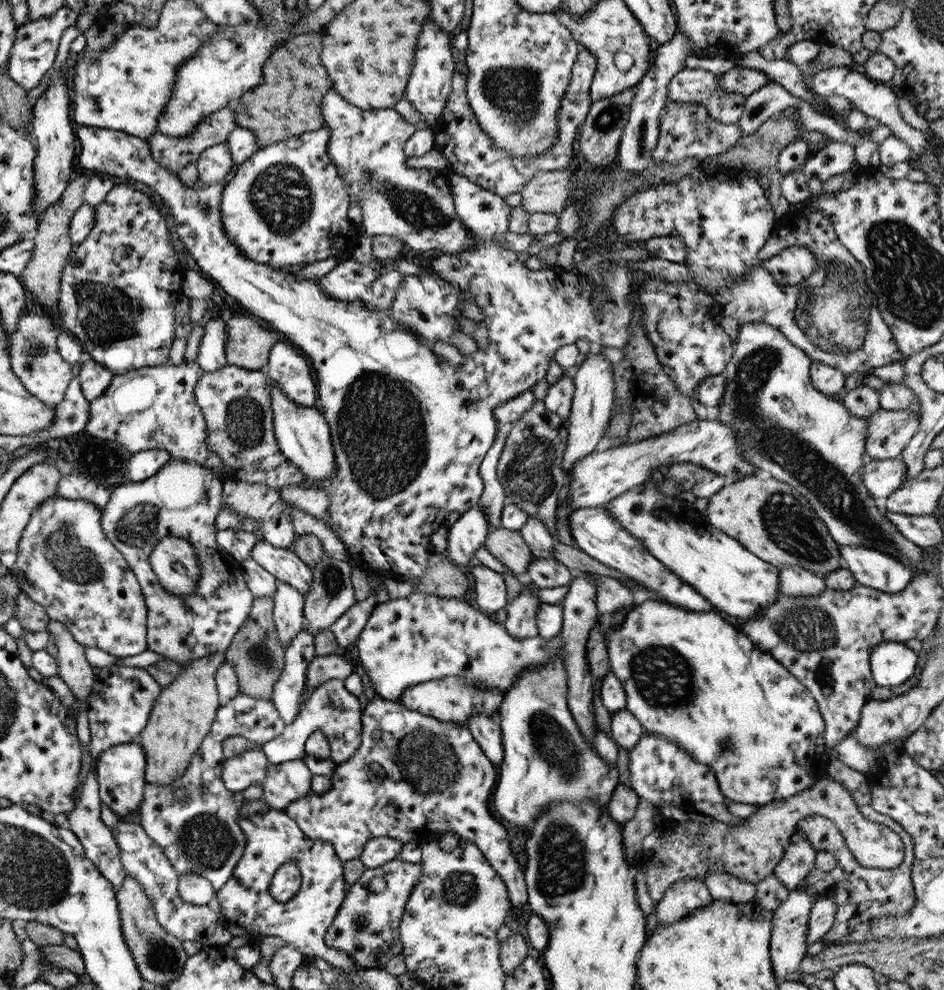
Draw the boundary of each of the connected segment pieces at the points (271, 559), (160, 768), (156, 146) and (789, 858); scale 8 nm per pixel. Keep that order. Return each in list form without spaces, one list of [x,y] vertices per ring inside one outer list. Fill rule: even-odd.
[[[260,539],[252,548],[249,559],[268,570],[278,581],[287,582],[304,595],[312,586],[312,569],[292,549],[277,548]]]
[[[214,652],[210,656],[193,660],[184,665],[184,671],[174,681],[162,687],[149,712],[148,722],[138,738],[146,753],[146,783],[172,784],[172,781],[184,775],[190,757],[202,745],[204,737],[210,732],[218,708],[221,707],[216,672],[225,661],[225,654],[222,652]]]
[[[229,105],[200,121],[188,137],[172,137],[156,129],[156,131],[150,135],[148,141],[156,163],[178,175],[184,165],[192,163],[192,161],[196,162],[198,157],[200,157],[200,153],[205,151],[206,148],[216,144],[226,143],[228,134],[236,127],[238,127],[238,123],[236,123],[236,113],[234,113],[231,105]]]
[[[795,827],[790,835],[790,843],[786,845],[784,856],[774,869],[774,876],[788,888],[794,891],[801,883],[802,878],[808,876],[812,868],[816,868],[815,857],[817,848],[804,837],[802,829]]]

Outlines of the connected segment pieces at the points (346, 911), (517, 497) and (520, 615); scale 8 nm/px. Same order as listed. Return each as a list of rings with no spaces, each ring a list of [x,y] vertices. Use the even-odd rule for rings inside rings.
[[[399,857],[376,868],[365,869],[364,874],[349,887],[348,893],[337,918],[328,928],[325,942],[338,948],[351,957],[364,970],[381,969],[396,955],[402,954],[403,946],[399,940],[400,918],[407,897],[416,881],[420,879],[422,864],[410,864]],[[372,880],[382,880],[384,888],[372,892],[368,884]]]
[[[537,400],[534,408],[530,409],[510,430],[496,469],[507,503],[516,504],[526,511],[528,516],[540,517],[552,536],[558,536],[556,511],[558,511],[561,492],[568,483],[568,478],[564,477],[560,470],[566,446],[566,422],[558,414],[550,413],[542,400]]]
[[[521,587],[518,597],[507,605],[506,621],[503,623],[512,637],[521,639],[539,634],[536,614],[541,603],[538,595],[534,593],[534,587]]]

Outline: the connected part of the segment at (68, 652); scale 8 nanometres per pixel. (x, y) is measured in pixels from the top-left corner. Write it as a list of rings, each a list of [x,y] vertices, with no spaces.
[[[48,620],[46,630],[58,647],[58,675],[68,685],[72,695],[82,704],[89,702],[96,676],[93,666],[85,657],[85,647],[73,636],[70,630],[58,620]]]

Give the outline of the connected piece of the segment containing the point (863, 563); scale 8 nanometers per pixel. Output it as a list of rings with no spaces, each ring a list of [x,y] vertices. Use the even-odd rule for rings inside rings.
[[[852,546],[840,547],[839,550],[859,585],[896,594],[904,590],[914,576],[910,568],[886,554]]]

